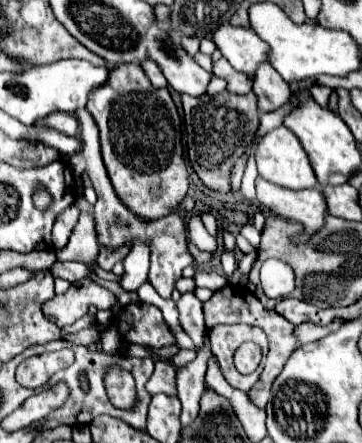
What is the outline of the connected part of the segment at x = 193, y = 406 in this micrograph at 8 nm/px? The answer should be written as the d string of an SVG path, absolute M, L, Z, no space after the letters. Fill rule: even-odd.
M205 334L205 344L197 350L197 358L183 366L177 368L177 398L181 400L183 412L181 412L181 426L189 426L195 422L199 416L199 400L201 394L205 392L205 370L207 370L207 360L211 358L211 342L209 334Z

